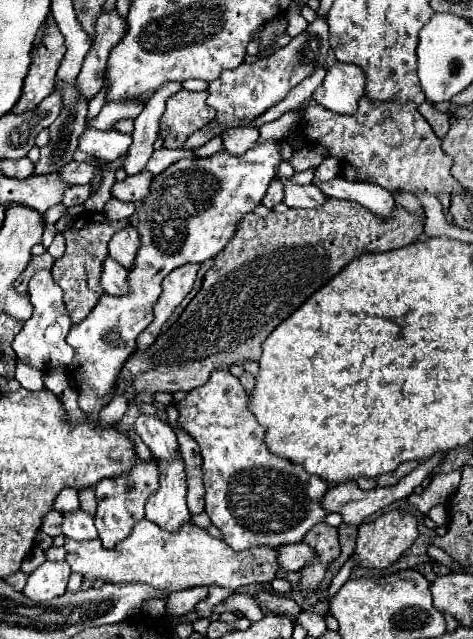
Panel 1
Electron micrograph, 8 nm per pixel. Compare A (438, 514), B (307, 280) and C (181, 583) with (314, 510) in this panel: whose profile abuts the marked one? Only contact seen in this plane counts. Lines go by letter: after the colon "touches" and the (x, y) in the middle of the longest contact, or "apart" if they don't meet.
A: apart
B: touches (208, 379)
C: touches (247, 547)

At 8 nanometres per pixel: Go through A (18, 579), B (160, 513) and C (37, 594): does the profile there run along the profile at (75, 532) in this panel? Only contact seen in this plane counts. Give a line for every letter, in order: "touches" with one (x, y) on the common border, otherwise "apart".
A: apart
B: apart
C: apart

